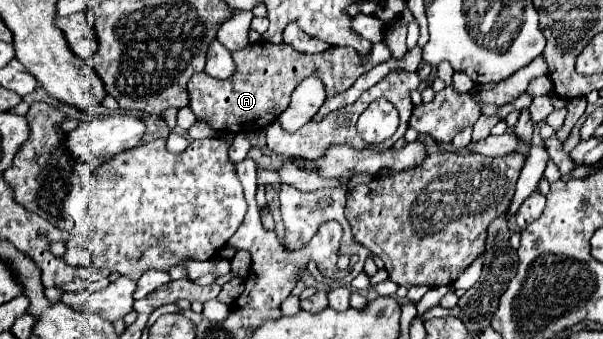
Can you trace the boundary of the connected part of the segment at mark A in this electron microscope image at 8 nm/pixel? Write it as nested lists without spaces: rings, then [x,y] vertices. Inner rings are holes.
[[[257,41],[255,45],[247,45],[233,53],[233,61],[237,63],[235,77],[227,81],[219,81],[207,77],[207,73],[195,73],[191,77],[187,90],[189,93],[189,106],[198,120],[207,122],[215,131],[221,133],[255,133],[257,129],[265,129],[275,121],[287,107],[293,89],[309,75],[317,75],[323,79],[327,97],[343,93],[359,79],[367,69],[373,65],[385,63],[391,57],[389,47],[381,41],[375,43],[371,49],[371,57],[367,57],[367,65],[359,65],[363,57],[355,57],[351,47],[329,47],[323,53],[299,53],[287,43],[267,43]]]

